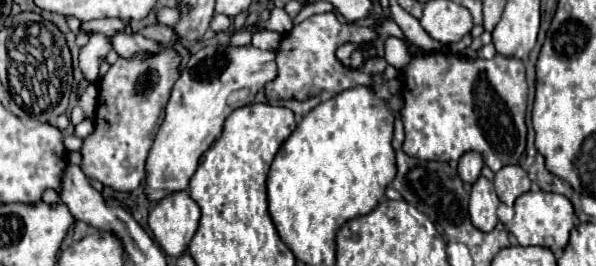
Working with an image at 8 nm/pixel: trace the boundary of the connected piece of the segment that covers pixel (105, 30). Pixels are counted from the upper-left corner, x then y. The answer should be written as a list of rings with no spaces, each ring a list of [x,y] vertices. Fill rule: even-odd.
[[[104,18],[104,20],[92,20],[92,22],[82,24],[82,30],[94,32],[94,34],[100,32],[106,36],[116,36],[116,34],[124,32],[124,28],[126,28],[126,22],[120,18]]]

